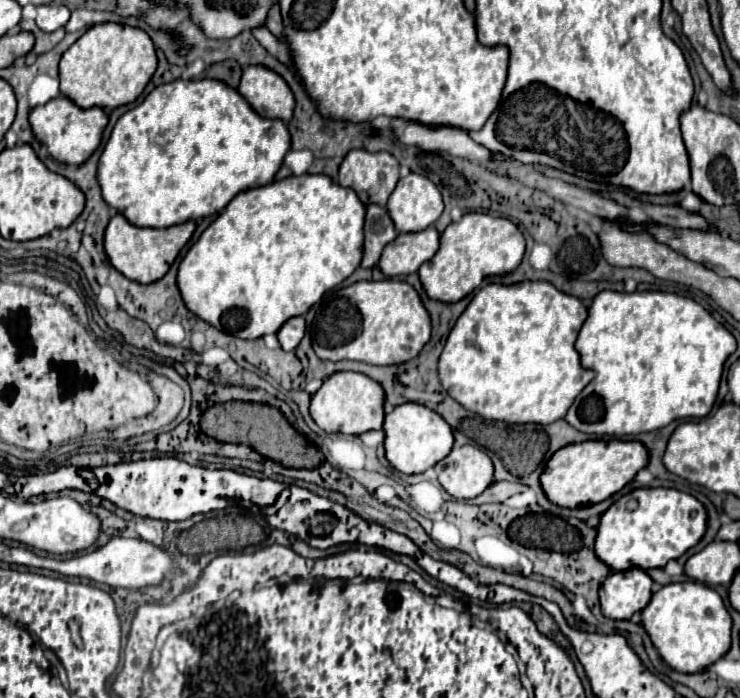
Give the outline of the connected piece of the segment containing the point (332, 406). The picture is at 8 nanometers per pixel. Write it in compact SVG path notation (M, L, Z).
M341 371L341 373L333 373L329 379L325 379L321 389L313 395L311 417L327 433L361 435L365 431L383 427L383 419L385 419L383 403L385 403L385 391L377 381L369 379L363 373Z

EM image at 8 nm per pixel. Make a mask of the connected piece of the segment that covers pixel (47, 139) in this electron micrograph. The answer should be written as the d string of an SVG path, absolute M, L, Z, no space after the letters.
M55 97L47 105L35 107L31 111L31 127L35 131L35 137L47 145L49 155L61 163L71 163L71 165L83 165L93 151L101 145L103 129L109 123L109 115L101 107L91 107L91 109L81 109L67 97Z

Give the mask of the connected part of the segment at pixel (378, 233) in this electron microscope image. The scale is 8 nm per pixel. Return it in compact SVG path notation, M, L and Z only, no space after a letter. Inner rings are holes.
M369 205L367 207L367 219L365 219L365 253L361 267L371 269L379 263L381 251L387 243L391 243L397 237L397 229L387 213L385 207Z

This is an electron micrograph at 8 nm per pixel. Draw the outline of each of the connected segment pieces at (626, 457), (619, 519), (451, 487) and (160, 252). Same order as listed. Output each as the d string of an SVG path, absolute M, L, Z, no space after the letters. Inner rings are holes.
M585 441L563 447L549 461L541 475L545 495L561 507L585 507L601 503L631 483L639 469L647 467L649 451L639 441Z
M635 489L603 513L597 529L595 551L599 559L615 571L625 571L631 567L657 569L695 547L705 531L707 511L693 495L677 489ZM631 497L639 501L639 507L629 513L625 511L625 501Z
M455 445L451 453L435 465L439 483L455 499L473 499L493 483L493 461L475 445Z
M117 213L105 231L105 253L111 265L117 271L121 271L127 279L137 283L155 283L169 271L179 251L191 239L193 231L195 231L195 221L187 221L165 229L143 229L143 227L131 225L123 215Z

